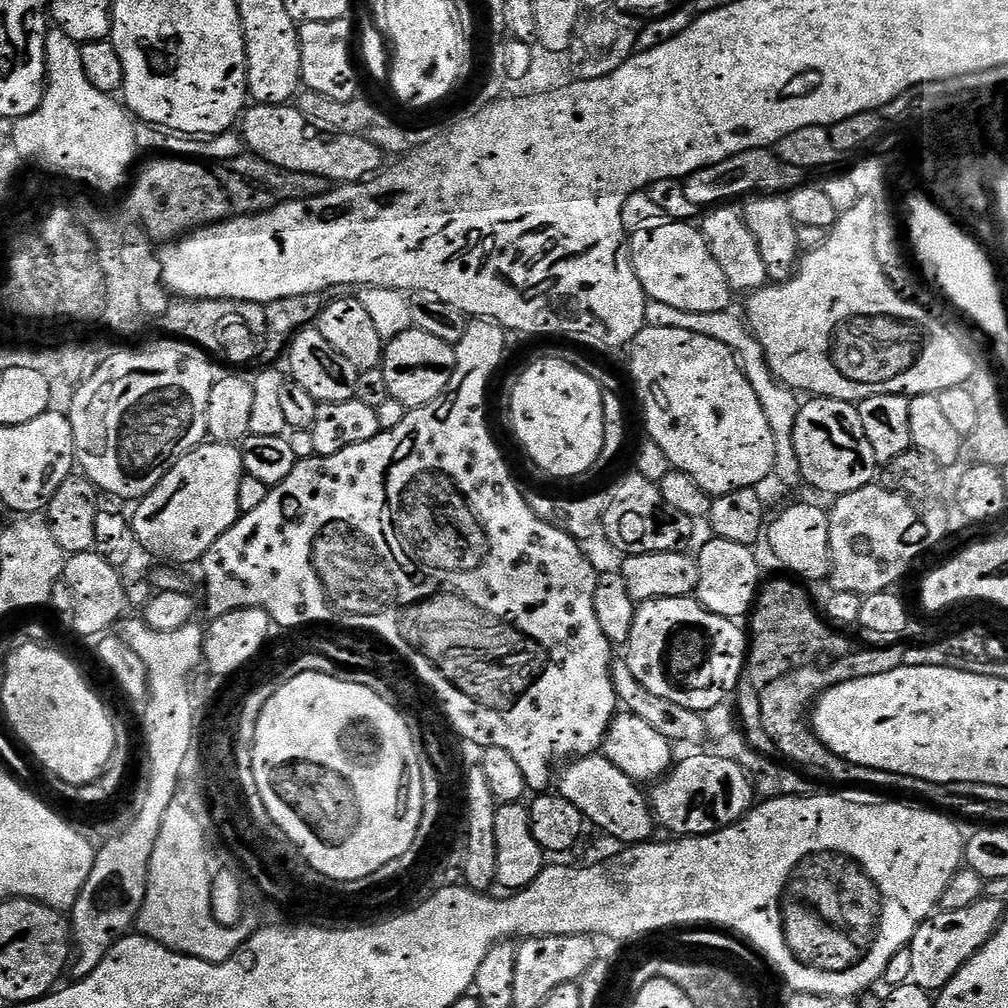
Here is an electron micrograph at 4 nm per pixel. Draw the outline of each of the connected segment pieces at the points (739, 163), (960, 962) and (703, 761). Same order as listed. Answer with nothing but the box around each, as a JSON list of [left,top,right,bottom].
[[682,148,805,210],[906,898,1006,994],[650,756,754,838]]

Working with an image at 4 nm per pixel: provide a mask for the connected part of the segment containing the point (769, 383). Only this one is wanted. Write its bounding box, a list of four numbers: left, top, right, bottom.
[644,300,802,484]

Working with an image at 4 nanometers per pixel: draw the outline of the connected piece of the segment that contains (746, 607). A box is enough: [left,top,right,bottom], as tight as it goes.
[695,538,762,621]

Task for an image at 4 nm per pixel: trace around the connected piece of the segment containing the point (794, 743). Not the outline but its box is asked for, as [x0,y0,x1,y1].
[760,667,848,780]

